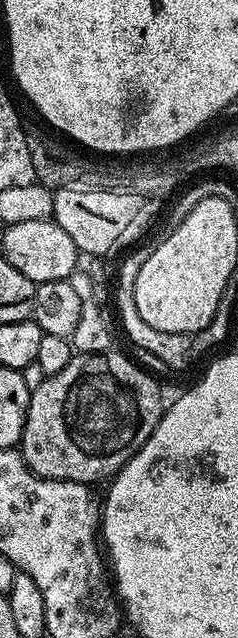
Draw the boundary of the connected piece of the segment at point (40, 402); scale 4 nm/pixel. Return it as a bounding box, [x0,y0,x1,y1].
[22,351,166,483]

